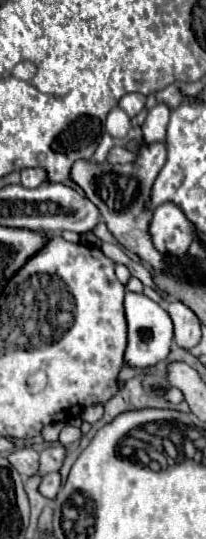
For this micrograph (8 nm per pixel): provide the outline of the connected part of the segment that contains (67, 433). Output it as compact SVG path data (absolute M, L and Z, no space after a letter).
M65 425L63 431L61 431L61 435L59 435L59 443L69 445L69 443L79 441L79 437L81 437L81 429L77 429L77 427L73 427L73 425Z

